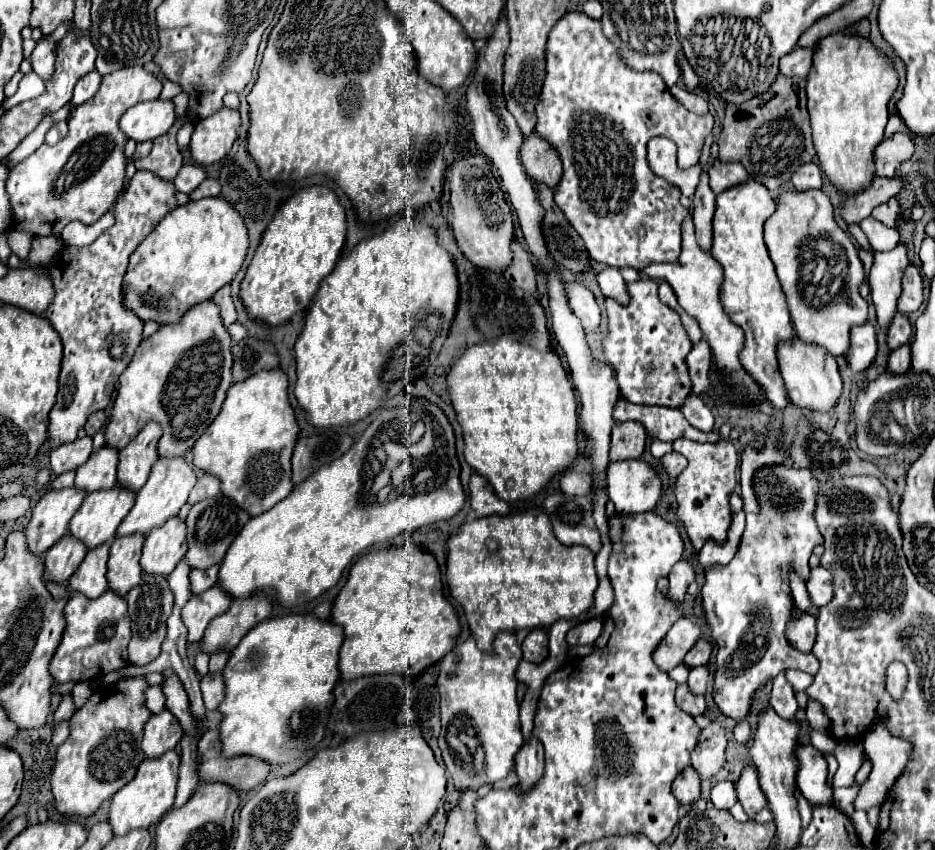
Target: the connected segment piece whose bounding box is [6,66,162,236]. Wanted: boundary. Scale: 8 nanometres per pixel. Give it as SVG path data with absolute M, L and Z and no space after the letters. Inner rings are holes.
M142 66L104 76L96 98L72 112L68 120L70 132L62 142L54 146L42 144L34 154L10 170L6 180L6 192L12 204L10 228L30 232L32 236L60 236L64 226L72 220L94 224L106 214L122 190L128 162L122 150L128 138L118 128L118 120L130 106L144 100L156 100L160 90L162 82Z

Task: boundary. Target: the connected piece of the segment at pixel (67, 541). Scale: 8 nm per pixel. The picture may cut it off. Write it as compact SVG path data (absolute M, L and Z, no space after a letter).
M66 534L60 538L46 554L46 572L44 580L46 582L56 582L56 584L68 584L70 576L76 572L76 568L82 564L88 548Z

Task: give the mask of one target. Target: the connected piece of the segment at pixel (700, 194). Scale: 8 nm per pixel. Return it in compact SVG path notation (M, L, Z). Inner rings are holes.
M700 174L696 194L692 198L692 218L696 224L696 238L704 250L712 246L712 214L714 214L716 194L708 186L708 174Z

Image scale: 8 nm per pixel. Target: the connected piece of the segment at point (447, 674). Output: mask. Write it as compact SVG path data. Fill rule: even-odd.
M500 632L492 644L492 652L482 652L476 646L476 640L470 636L466 642L456 644L454 650L440 660L438 672L438 692L440 692L440 714L442 714L442 732L438 744L442 750L444 764L448 774L454 780L454 786L464 790L478 790L484 784L492 784L508 776L516 766L516 754L522 748L522 732L518 718L518 698L516 698L516 668L522 660L522 650L516 642L514 632Z

